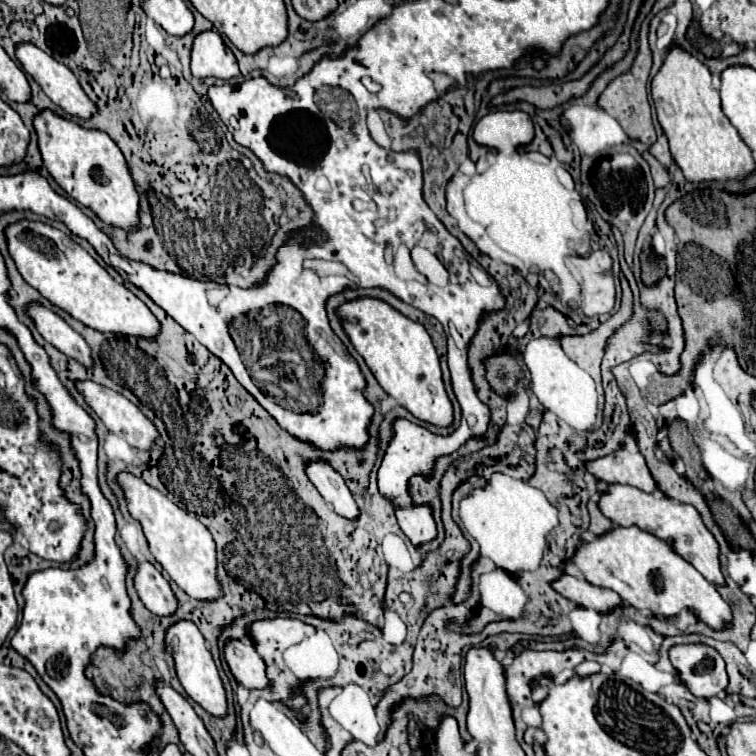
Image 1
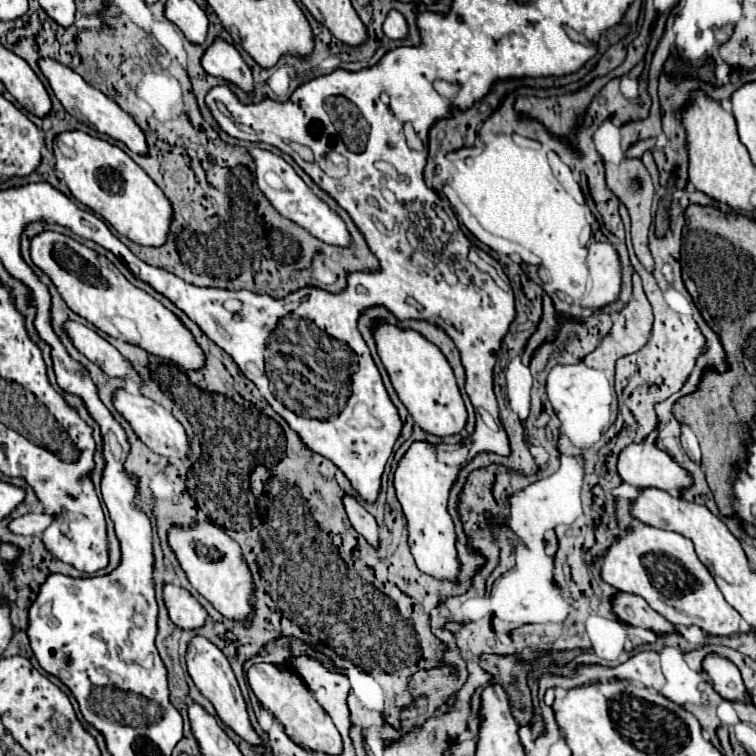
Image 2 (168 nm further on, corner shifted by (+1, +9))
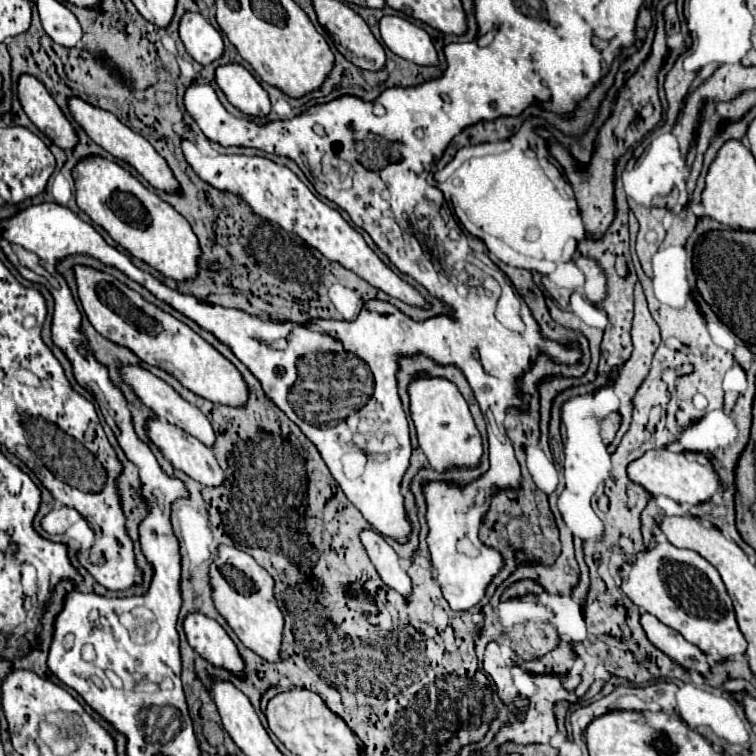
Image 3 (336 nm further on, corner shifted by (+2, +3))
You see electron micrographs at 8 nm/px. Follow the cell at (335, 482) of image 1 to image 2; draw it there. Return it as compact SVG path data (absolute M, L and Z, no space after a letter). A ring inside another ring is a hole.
M342 495L344 501L344 509L348 513L348 519L352 523L352 527L366 537L368 543L378 545L378 523L374 521L374 517L356 501L356 497L352 495Z

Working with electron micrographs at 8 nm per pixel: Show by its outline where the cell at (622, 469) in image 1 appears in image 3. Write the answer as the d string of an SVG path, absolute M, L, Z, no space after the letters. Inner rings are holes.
M669 449L647 451L641 459L629 465L627 473L631 481L635 481L637 485L643 485L653 497L667 495L677 503L689 503L689 505L709 501L723 487L723 481L719 473L713 469L709 459L703 461L699 455L677 455Z

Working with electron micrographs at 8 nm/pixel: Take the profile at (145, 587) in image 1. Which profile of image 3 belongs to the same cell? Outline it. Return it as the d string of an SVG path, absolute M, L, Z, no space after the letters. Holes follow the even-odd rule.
M191 613L187 615L183 627L189 645L197 655L207 659L213 667L223 667L235 677L245 679L245 661L233 639L217 621L201 613Z

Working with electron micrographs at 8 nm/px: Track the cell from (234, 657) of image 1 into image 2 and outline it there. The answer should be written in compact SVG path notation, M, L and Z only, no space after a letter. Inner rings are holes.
M254 663L246 671L246 679L258 701L274 713L274 717L284 725L286 733L300 745L322 751L322 753L340 753L342 751L342 739L336 731L332 719L324 713L324 709L316 703L314 695L292 675L288 669L280 669L272 663Z

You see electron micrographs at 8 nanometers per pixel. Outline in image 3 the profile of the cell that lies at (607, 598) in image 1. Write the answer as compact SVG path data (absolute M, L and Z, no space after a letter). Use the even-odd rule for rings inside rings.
M641 613L641 625L649 637L649 641L667 653L675 663L679 663L687 671L697 671L699 675L709 675L711 667L707 663L705 653L683 639L681 633L663 625L657 617L649 613Z

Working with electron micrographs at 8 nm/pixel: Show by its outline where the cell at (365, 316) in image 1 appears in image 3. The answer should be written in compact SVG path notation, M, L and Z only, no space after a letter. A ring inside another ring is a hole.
M415 379L409 387L409 397L411 397L411 417L417 429L419 447L423 449L429 465L437 473L445 473L449 469L479 467L483 457L481 435L457 387L447 379Z

